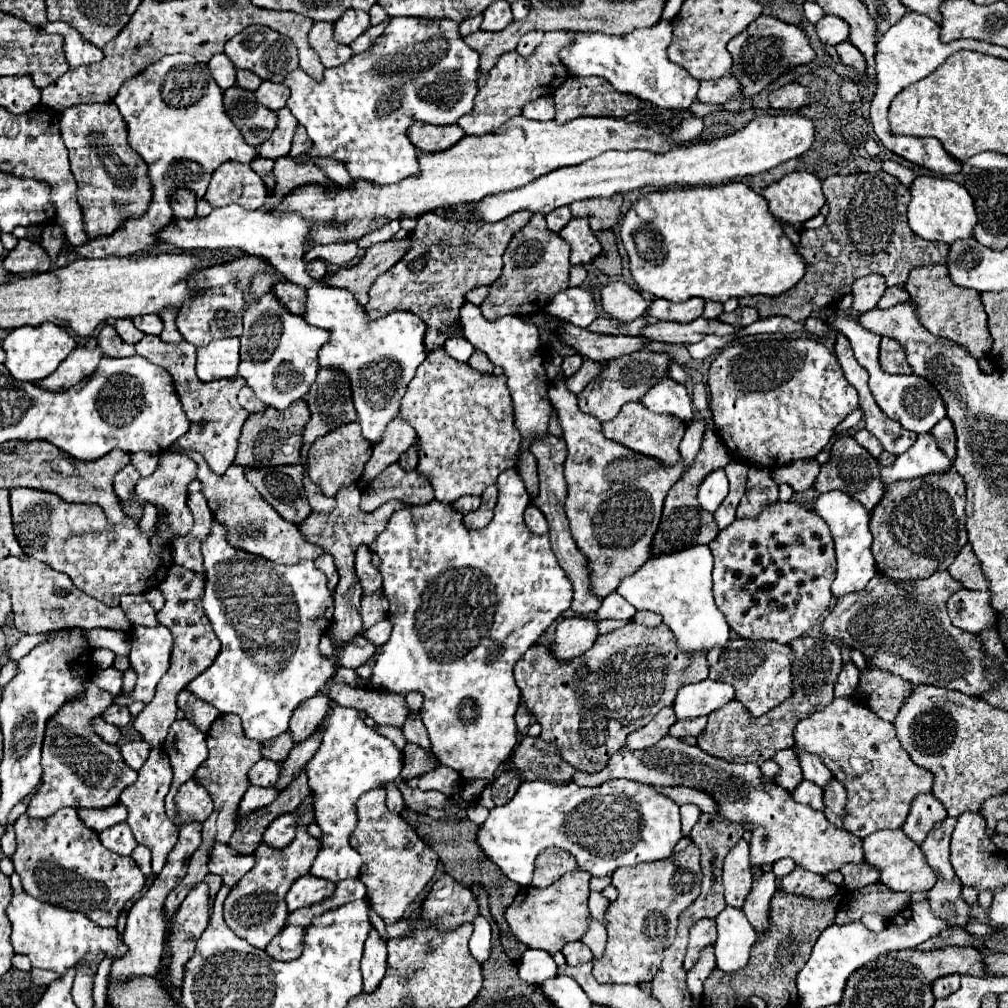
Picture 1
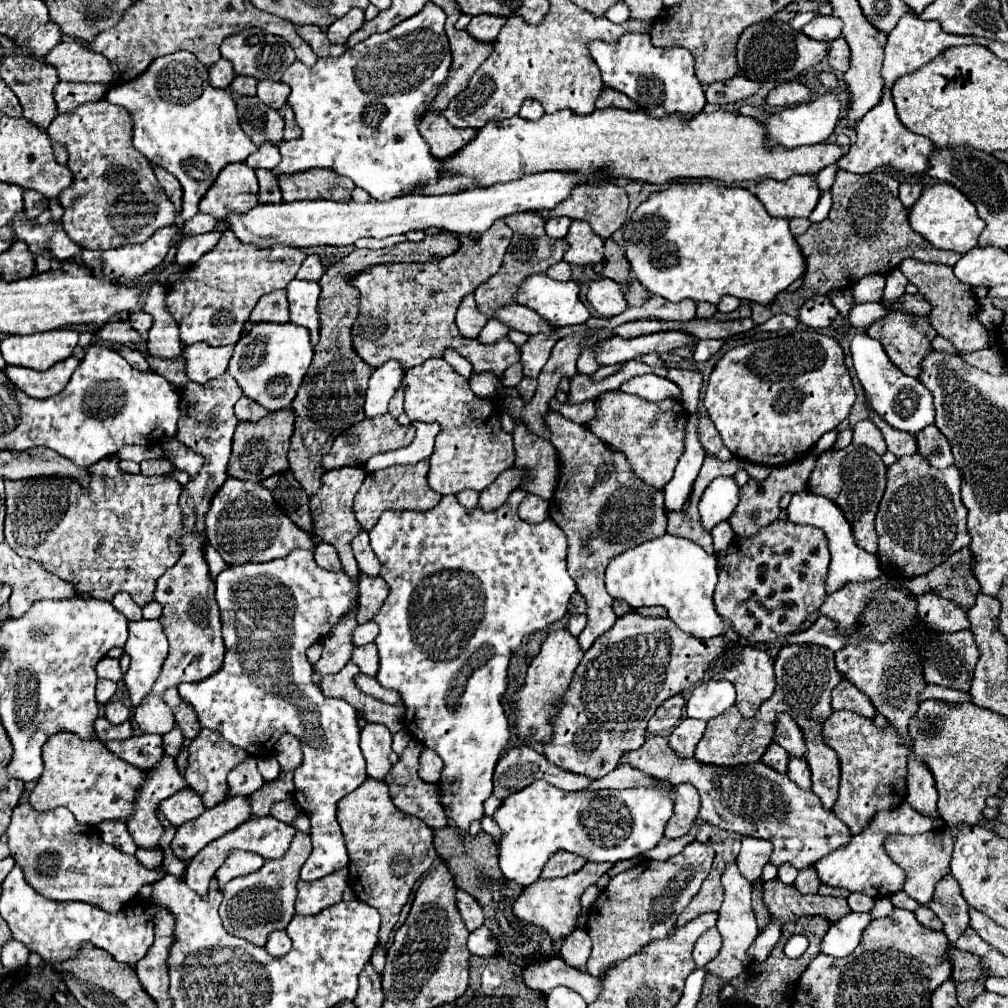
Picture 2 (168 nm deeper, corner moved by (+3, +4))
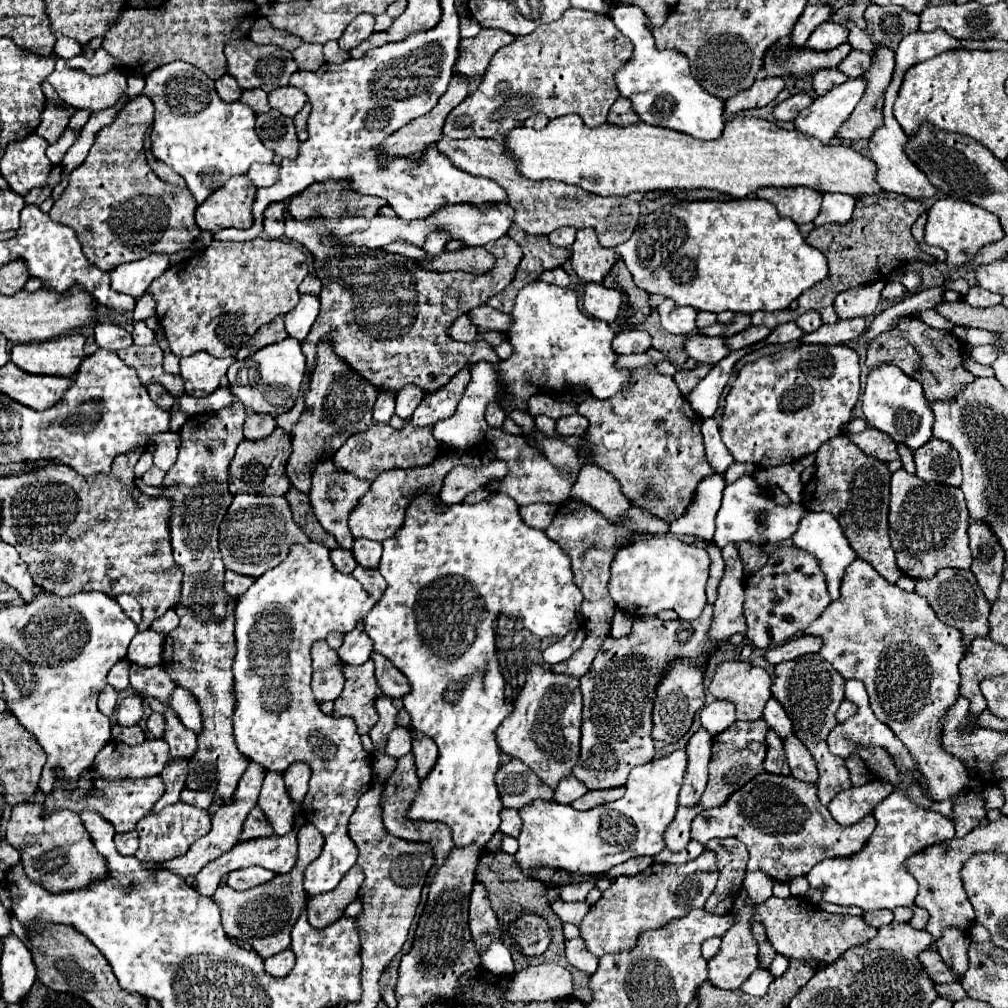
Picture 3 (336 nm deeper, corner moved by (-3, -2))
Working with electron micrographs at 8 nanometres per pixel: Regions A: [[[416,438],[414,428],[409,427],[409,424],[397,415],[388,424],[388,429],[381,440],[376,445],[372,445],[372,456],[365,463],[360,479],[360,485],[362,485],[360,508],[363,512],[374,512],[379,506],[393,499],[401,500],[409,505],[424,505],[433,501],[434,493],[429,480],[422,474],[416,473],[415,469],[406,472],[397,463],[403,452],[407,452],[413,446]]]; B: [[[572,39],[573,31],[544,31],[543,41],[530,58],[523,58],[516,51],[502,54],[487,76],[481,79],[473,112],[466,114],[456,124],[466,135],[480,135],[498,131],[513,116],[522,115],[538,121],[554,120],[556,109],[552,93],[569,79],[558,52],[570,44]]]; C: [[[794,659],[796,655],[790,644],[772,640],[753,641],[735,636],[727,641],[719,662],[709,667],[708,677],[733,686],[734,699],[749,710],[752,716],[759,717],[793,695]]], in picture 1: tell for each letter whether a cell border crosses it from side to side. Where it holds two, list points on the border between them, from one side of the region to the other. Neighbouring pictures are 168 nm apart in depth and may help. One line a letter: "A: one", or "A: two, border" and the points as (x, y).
A: two, border (396, 462), (394, 461), (387, 465), (362, 487)
B: two, border (551, 95), (541, 95), (529, 101), (521, 109), (522, 114)
C: one

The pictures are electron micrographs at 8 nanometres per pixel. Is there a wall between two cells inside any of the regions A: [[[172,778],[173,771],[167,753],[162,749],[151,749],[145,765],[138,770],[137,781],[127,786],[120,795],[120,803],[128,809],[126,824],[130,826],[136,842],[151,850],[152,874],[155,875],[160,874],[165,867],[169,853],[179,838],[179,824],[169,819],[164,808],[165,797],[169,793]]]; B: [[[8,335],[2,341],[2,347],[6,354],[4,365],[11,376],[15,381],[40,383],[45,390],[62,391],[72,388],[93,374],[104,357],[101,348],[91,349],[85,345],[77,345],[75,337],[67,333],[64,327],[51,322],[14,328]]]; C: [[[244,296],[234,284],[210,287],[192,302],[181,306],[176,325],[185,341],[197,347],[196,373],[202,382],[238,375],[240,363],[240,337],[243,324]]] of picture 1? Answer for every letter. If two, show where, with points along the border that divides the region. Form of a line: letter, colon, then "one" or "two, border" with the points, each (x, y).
A: one
B: two, border (77, 345), (59, 365), (40, 382)
C: two, border (239, 337), (216, 338), (206, 345), (197, 347)

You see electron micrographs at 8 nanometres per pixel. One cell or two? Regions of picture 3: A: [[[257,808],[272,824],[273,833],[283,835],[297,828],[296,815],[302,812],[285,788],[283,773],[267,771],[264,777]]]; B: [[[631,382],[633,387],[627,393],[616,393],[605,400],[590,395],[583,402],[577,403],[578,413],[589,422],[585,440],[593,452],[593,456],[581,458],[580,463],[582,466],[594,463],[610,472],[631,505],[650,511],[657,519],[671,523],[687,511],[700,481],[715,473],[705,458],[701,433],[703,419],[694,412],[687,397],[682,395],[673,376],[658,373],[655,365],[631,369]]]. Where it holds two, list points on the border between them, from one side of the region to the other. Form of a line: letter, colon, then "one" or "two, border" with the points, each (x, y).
A: one
B: one

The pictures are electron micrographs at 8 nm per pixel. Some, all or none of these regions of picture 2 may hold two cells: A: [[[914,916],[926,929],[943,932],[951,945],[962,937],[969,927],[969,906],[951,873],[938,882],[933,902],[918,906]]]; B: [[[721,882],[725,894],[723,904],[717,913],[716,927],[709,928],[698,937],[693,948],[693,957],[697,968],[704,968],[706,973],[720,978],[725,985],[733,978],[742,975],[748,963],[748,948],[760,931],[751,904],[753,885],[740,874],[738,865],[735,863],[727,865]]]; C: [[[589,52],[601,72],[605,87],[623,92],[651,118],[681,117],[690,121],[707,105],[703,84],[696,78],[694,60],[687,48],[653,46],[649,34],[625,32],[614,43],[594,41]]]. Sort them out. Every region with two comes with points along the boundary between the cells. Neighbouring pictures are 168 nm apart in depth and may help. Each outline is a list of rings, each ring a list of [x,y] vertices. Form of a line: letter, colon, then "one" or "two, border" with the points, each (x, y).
A: two, border (927, 905), (941, 922), (942, 930)
B: two, border (716, 927), (721, 938), (721, 946), (716, 955), (702, 967)
C: one

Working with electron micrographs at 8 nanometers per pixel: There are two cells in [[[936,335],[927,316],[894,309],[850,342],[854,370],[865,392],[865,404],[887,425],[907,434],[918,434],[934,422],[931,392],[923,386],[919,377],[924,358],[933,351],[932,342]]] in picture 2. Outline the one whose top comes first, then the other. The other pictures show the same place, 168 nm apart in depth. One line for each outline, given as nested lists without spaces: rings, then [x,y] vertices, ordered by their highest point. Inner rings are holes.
[[[890,310],[887,316],[876,320],[867,328],[867,335],[870,338],[878,340],[882,343],[886,354],[890,361],[896,365],[902,373],[919,378],[922,373],[922,362],[928,354],[933,351],[932,342],[936,337],[937,332],[934,330],[933,325],[930,324],[927,316],[905,313],[899,310]]]
[[[866,332],[859,333],[851,341],[850,351],[854,370],[865,392],[865,404],[870,411],[874,411],[887,425],[907,434],[915,435],[926,426],[931,426],[935,418],[934,403],[930,390],[923,386],[919,378],[902,373],[890,361],[882,343],[870,338]]]

